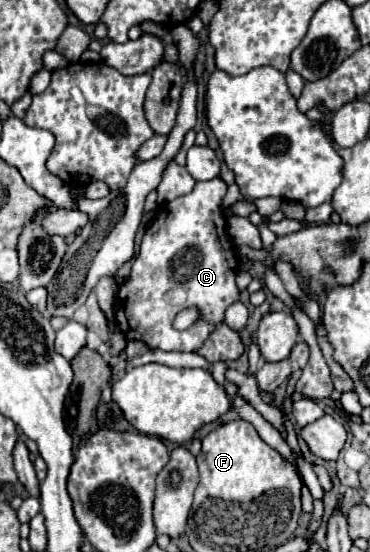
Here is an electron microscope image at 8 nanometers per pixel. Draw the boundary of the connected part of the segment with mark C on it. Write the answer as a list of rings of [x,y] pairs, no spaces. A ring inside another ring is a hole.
[[[222,178],[196,182],[192,192],[158,208],[154,222],[144,232],[138,256],[132,262],[130,278],[118,288],[118,328],[128,340],[140,340],[148,348],[196,352],[196,348],[200,348],[200,344],[206,340],[208,332],[212,332],[212,324],[216,324],[216,320],[222,322],[226,308],[240,298],[240,290],[236,288],[240,258],[236,246],[226,234],[226,218],[220,210],[220,202],[227,189]],[[190,306],[198,306],[202,310],[200,324],[196,324],[196,328],[188,328],[186,332],[174,330],[174,316]]]

